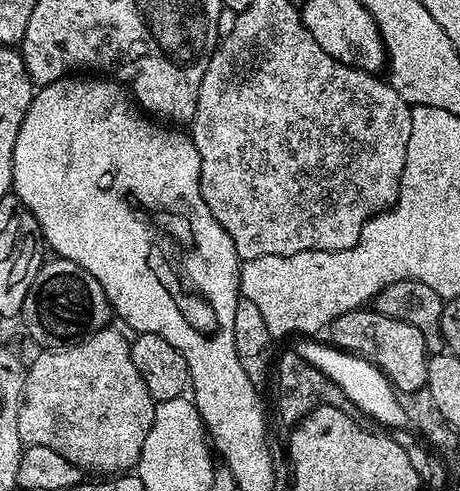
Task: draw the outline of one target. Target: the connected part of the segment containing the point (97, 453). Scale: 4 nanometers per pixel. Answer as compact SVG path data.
M108 326L94 332L85 340L67 348L40 351L35 361L26 365L27 377L23 383L23 396L19 400L17 430L27 446L49 446L61 458L69 458L84 473L123 474L139 463L141 446L153 426L156 400L145 390L137 366L133 366L131 340Z

